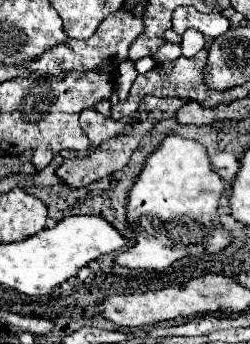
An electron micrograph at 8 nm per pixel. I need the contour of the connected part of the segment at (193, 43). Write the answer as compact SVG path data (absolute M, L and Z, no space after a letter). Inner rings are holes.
M191 30L191 32L185 32L185 34L183 34L181 46L183 46L183 56L185 56L185 58L191 58L191 56L195 56L195 54L205 46L205 38L203 38L201 32Z

